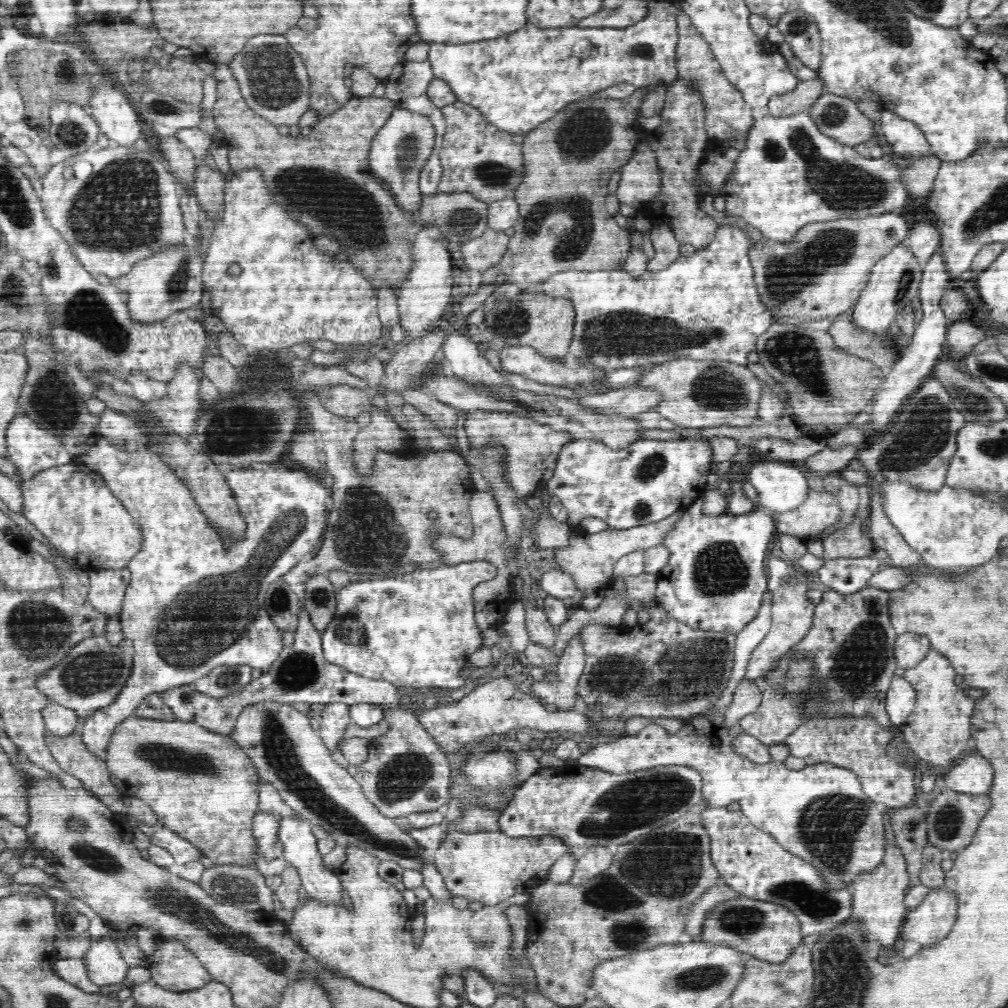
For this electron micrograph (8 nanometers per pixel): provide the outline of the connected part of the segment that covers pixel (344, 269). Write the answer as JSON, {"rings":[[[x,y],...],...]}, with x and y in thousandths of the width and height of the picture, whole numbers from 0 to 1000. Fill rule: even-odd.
{"rings":[[[251,166],[238,172],[225,175],[223,184],[221,185],[221,208],[218,210],[217,216],[212,219],[212,228],[207,236],[204,256],[201,259],[201,284],[203,285],[203,291],[208,293],[209,307],[212,308],[214,313],[222,320],[224,327],[231,331],[231,335],[239,343],[246,345],[247,348],[252,350],[263,348],[269,350],[305,338],[321,337],[331,339],[333,342],[361,343],[361,341],[367,341],[372,336],[378,334],[380,323],[374,310],[375,296],[370,282],[367,281],[365,277],[361,276],[360,270],[353,268],[350,262],[337,260],[337,258],[333,258],[331,254],[319,252],[317,248],[312,246],[312,240],[310,240],[310,236],[306,234],[306,228],[302,226],[302,222],[290,218],[290,216],[286,214],[286,210],[270,197],[270,193],[268,193],[268,189],[266,189],[266,186],[264,186],[264,182],[262,182],[262,178],[260,178],[260,171],[257,168]],[[230,262],[236,262],[240,267],[240,270],[238,270],[236,274],[228,274],[228,272],[226,272],[226,266],[228,266]]]}

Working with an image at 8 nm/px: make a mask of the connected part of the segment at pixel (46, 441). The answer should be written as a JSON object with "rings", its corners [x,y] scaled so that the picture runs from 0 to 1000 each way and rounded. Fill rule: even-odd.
{"rings":[[[18,411],[6,426],[6,450],[16,463],[16,472],[20,477],[30,476],[36,469],[42,466],[67,460],[72,451],[67,449],[67,445],[51,429],[38,425],[28,412]]]}

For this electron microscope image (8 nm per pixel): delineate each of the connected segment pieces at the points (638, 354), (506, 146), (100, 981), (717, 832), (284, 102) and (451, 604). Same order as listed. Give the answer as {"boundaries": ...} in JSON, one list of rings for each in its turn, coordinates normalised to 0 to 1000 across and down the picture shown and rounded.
{"boundaries":[[[[714,222],[709,230],[706,240],[697,247],[691,247],[687,254],[677,254],[665,261],[660,268],[640,269],[639,272],[627,274],[623,269],[615,268],[591,268],[588,270],[563,269],[546,274],[541,280],[531,281],[523,288],[526,290],[537,290],[538,293],[563,294],[570,307],[570,318],[568,326],[568,337],[566,338],[564,349],[571,353],[573,360],[587,360],[591,364],[599,366],[601,369],[617,364],[645,363],[655,360],[665,359],[671,354],[685,354],[691,358],[699,357],[719,357],[730,361],[741,362],[742,351],[749,348],[749,340],[755,331],[760,330],[767,320],[768,314],[754,299],[753,291],[748,279],[748,272],[744,255],[742,254],[742,244],[746,238],[737,235],[737,231],[727,222]]],[[[453,99],[438,107],[442,118],[436,158],[439,167],[435,188],[439,191],[461,190],[486,202],[510,194],[519,176],[517,144],[510,142],[508,132],[487,124],[478,110]]],[[[104,929],[90,937],[89,942],[80,949],[85,953],[85,963],[89,972],[104,983],[124,976],[125,966],[130,960],[113,932]]],[[[714,800],[701,802],[695,810],[696,818],[704,829],[704,851],[707,852],[708,858],[712,862],[712,874],[718,874],[728,884],[734,885],[736,890],[772,896],[772,898],[784,902],[794,912],[795,924],[798,929],[806,926],[816,926],[818,923],[829,921],[845,911],[845,891],[841,881],[825,885],[817,878],[816,871],[813,869],[812,864],[806,858],[802,858],[795,851],[778,843],[765,827],[756,825],[747,819],[735,804],[724,806],[721,800]]],[[[255,34],[227,62],[246,106],[272,124],[295,123],[308,103],[308,77],[296,52],[279,34]]],[[[474,556],[457,558],[450,562],[428,563],[427,565],[411,565],[411,569],[397,569],[379,573],[359,571],[334,584],[334,609],[319,626],[321,653],[348,668],[361,673],[379,674],[396,681],[408,681],[412,685],[429,682],[462,683],[465,674],[458,670],[464,652],[478,639],[476,624],[470,616],[468,585],[476,577],[484,577],[493,569],[490,559]]]]}

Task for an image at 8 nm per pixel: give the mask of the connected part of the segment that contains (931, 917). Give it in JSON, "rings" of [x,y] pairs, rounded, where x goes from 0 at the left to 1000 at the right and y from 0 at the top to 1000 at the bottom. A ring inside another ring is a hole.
{"rings":[[[931,880],[924,883],[919,891],[899,908],[895,917],[895,931],[912,935],[915,939],[938,928],[948,913],[950,892],[941,881]]]}

